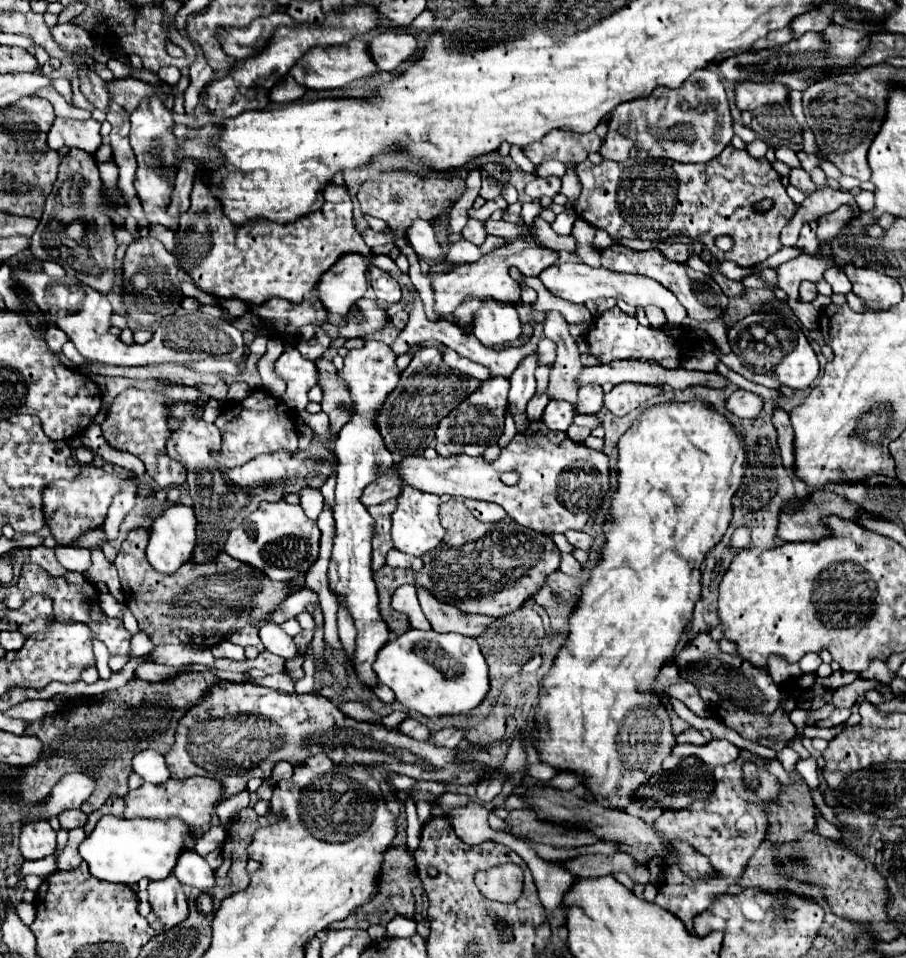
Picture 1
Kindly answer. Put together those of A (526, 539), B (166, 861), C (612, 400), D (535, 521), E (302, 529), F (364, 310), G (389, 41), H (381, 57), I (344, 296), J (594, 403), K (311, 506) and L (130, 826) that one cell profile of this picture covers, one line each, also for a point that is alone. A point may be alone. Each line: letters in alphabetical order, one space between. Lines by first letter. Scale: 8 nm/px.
A
B L
C
D
E
F
G H
I
J
K

